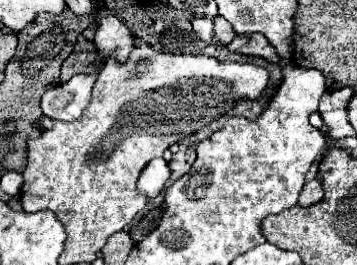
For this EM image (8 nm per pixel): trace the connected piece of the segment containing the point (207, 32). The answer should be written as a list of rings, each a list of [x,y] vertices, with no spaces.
[[[195,18],[191,24],[193,24],[193,32],[203,42],[211,42],[213,40],[213,20],[209,20],[209,18]]]

